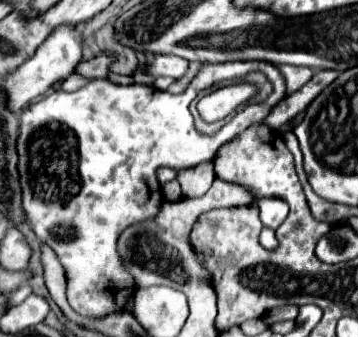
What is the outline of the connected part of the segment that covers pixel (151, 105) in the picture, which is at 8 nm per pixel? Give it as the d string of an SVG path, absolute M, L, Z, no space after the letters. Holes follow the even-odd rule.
M226 61L226 63L202 63L202 71L196 73L192 83L182 95L172 95L158 91L152 85L116 85L106 79L94 79L78 91L56 91L38 103L28 105L20 113L20 131L16 139L18 151L18 171L22 187L22 207L26 211L28 223L34 233L50 245L58 261L66 269L68 277L68 303L80 313L90 317L108 315L124 307L126 299L134 293L134 281L130 273L120 263L116 241L120 233L132 223L140 223L154 217L164 201L160 183L156 179L156 169L167 166L176 170L185 169L212 161L218 149L232 141L238 133L248 129L254 121L264 121L272 107L286 97L286 81L276 65L268 61ZM250 71L262 71L274 85L274 93L264 101L246 107L242 113L234 115L228 125L224 125L216 135L204 135L196 131L192 113L188 111L190 101L206 87L242 77Z

